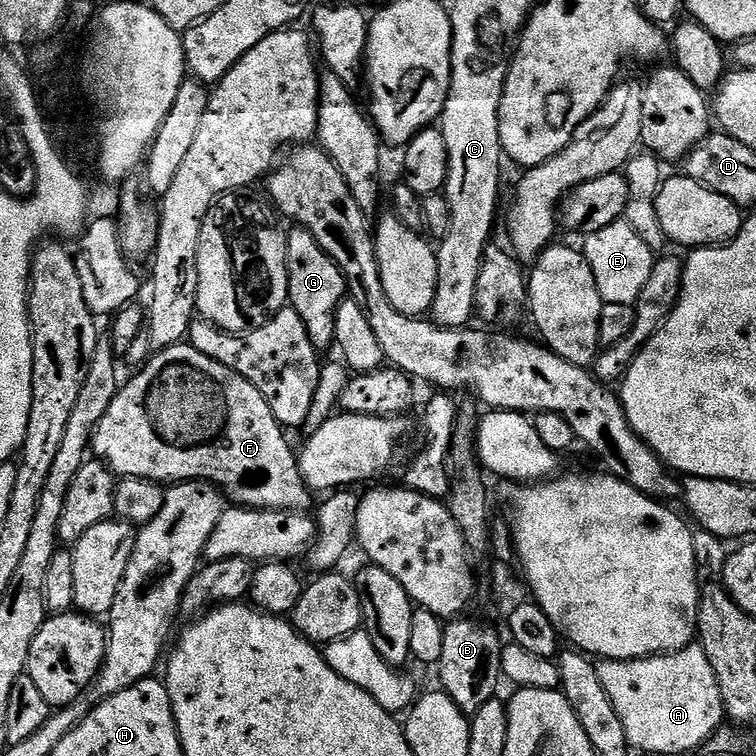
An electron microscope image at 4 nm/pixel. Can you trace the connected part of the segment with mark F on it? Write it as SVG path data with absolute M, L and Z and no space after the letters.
M181 342L172 344L169 348L159 349L155 354L148 357L146 363L137 372L140 373L125 388L123 385L117 391L116 397L110 402L104 417L98 422L90 445L91 451L103 463L107 464L117 477L150 480L161 486L171 486L185 480L207 480L208 483L216 485L233 505L241 508L277 508L287 512L302 512L311 509L313 493L304 483L297 453L294 448L292 452L287 438L284 437L286 435L285 429L274 418L270 406L266 406L266 398L262 398L262 394L258 394L255 386L246 378L242 378L242 374L238 374L231 364L223 364L206 354L202 354L191 342Z

